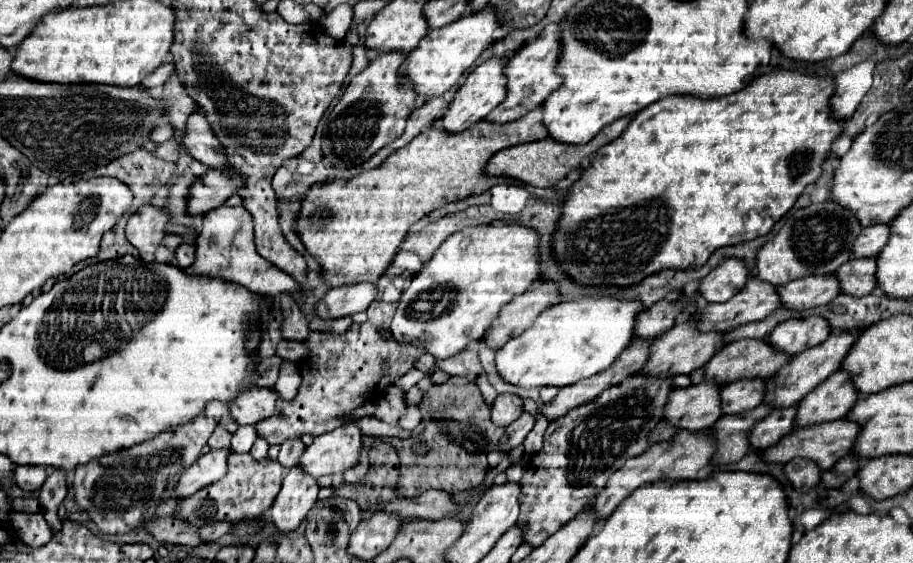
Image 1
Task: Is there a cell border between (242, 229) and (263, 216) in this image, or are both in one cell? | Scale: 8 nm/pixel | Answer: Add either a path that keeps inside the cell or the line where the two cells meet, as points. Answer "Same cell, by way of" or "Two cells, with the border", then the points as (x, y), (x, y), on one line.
Two cells, with the border (249, 214), (249, 216), (253, 217), (253, 238), (256, 251), (265, 260), (270, 261), (272, 265), (276, 265), (278, 269), (291, 275), (301, 287)

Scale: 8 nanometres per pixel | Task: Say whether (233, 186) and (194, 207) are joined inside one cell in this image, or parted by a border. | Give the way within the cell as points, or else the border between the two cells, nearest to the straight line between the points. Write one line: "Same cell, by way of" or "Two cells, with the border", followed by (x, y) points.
Same cell, by way of (214, 201)

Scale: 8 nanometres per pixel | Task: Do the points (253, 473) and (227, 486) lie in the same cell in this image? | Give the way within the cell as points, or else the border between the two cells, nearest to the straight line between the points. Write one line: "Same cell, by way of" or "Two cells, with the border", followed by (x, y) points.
Same cell, by way of (226, 485)

